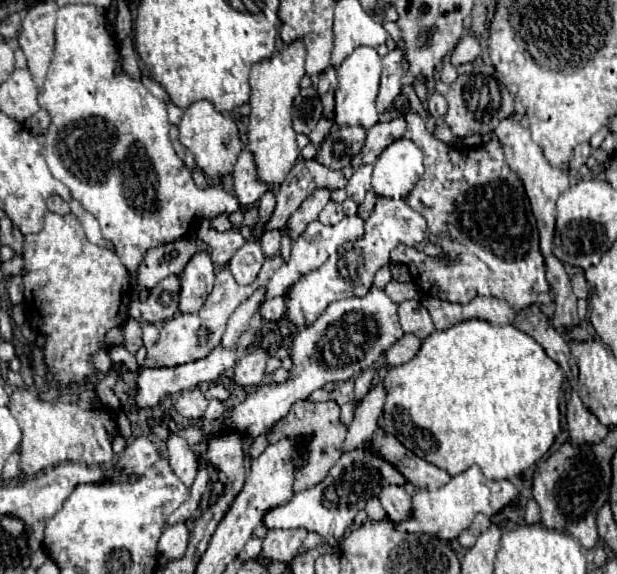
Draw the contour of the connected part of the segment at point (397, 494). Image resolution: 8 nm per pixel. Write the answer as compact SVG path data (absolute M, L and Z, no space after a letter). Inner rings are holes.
M387 486L379 494L379 500L393 522L405 522L411 518L411 496L403 486Z

